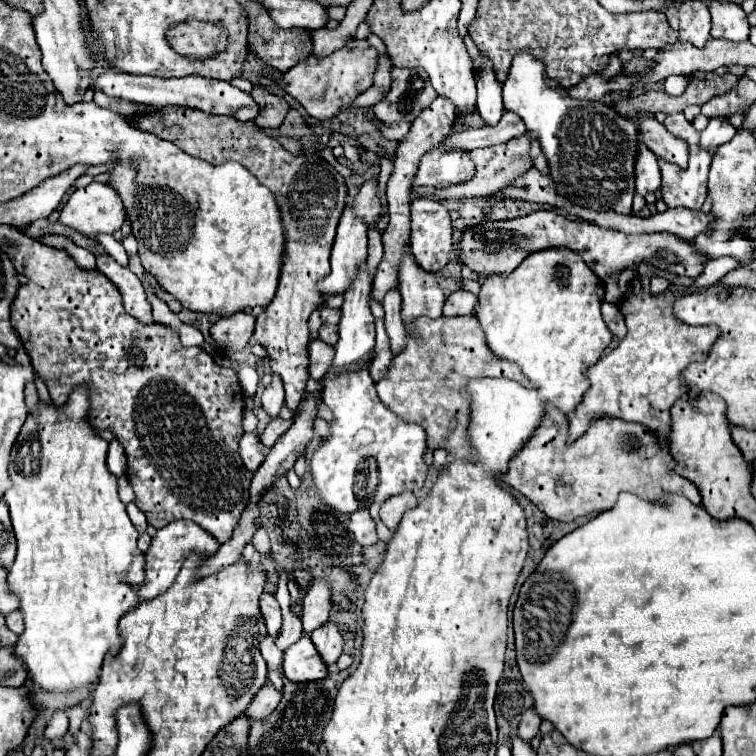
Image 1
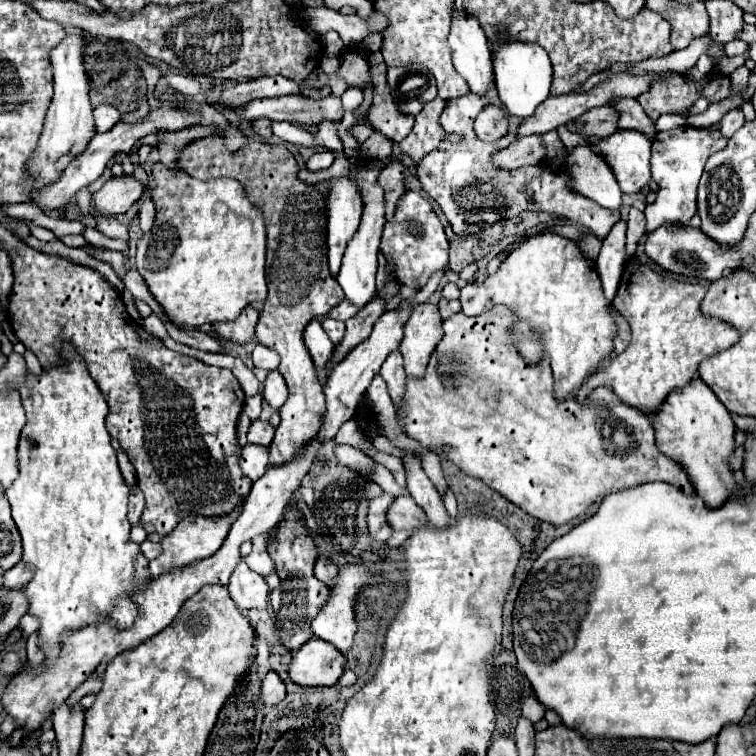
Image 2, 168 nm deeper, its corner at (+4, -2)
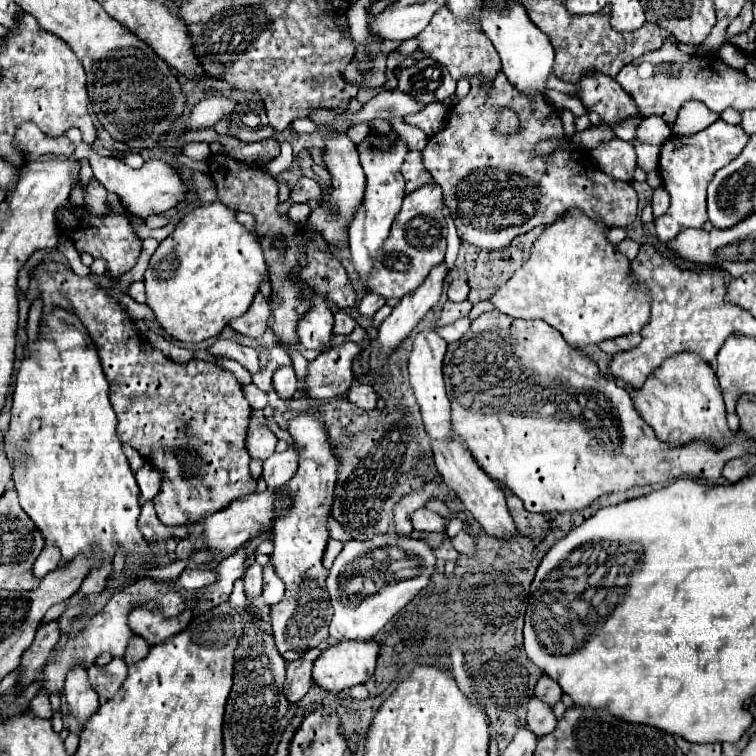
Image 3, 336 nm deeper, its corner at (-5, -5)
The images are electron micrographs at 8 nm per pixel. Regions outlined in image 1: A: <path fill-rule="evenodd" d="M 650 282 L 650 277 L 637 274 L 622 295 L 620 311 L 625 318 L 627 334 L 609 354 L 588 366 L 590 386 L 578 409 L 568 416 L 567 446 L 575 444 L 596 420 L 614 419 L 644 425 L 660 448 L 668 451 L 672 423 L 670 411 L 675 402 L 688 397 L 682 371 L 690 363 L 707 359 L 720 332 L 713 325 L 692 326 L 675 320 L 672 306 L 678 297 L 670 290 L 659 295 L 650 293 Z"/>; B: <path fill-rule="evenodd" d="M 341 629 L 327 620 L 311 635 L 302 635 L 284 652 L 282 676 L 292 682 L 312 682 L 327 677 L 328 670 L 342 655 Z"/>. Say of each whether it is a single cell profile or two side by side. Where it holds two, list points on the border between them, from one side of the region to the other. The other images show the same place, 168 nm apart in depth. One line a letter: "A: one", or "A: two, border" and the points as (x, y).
A: one
B: two, border (310, 635), (312, 644), (317, 649), (320, 659), (328, 669)

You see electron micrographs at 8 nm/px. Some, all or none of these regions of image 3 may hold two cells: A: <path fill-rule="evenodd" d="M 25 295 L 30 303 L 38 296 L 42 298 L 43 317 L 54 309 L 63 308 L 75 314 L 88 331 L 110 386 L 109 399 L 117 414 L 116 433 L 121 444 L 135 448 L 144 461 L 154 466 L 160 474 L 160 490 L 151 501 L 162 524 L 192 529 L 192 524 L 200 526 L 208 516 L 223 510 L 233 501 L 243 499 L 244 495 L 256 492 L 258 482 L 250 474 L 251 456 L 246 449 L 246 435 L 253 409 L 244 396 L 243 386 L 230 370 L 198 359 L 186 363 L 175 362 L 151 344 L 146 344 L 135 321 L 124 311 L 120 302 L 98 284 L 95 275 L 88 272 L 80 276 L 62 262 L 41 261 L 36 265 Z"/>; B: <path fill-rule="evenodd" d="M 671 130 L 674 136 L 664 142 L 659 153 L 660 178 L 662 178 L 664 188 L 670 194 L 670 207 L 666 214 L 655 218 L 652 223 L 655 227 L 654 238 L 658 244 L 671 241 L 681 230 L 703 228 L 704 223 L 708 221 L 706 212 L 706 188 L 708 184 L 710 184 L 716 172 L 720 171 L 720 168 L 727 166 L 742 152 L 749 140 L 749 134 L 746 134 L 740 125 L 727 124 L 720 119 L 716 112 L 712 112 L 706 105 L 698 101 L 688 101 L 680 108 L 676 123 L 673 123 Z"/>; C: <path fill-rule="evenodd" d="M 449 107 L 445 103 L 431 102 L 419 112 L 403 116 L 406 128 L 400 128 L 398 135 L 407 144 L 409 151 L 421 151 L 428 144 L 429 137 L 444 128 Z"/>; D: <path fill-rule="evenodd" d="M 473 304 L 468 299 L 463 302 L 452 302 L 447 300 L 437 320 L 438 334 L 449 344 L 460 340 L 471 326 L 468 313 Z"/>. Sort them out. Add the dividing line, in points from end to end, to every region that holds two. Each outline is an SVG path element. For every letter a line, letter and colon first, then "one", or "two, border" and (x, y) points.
A: one
B: two, border (719, 119), (699, 131), (682, 136), (674, 136)
C: two, border (406, 124), (415, 125), (428, 137)
D: two, border (466, 316), (459, 317), (452, 323), (439, 327)

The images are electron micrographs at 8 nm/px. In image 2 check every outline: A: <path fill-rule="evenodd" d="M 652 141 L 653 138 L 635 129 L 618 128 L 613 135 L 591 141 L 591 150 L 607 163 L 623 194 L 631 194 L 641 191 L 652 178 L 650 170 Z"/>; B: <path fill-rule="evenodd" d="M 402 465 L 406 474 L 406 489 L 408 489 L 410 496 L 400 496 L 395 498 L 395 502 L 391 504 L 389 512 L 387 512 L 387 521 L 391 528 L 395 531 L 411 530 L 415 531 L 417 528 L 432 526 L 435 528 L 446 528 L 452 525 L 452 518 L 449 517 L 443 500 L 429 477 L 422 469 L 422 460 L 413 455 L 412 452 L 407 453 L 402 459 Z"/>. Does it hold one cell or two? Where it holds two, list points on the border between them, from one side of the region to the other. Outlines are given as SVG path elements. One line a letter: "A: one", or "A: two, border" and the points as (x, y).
A: one
B: two, border (409, 496), (426, 514), (428, 525)

